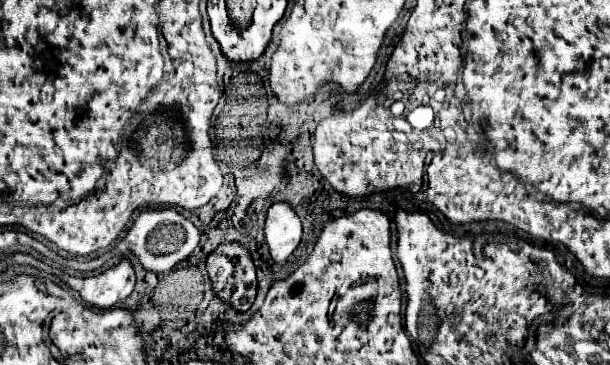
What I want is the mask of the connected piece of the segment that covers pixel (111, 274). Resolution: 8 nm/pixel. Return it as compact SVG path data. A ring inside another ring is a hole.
M121 261L117 267L91 277L69 277L63 281L75 289L83 301L97 309L111 309L115 303L127 299L135 287L135 271L129 261Z

